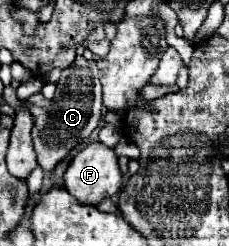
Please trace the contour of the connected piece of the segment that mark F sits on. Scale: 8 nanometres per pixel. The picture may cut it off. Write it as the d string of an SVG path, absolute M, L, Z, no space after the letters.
M90 143L86 145L68 165L66 173L64 173L64 187L70 195L74 195L80 203L88 203L88 205L98 205L102 199L112 197L116 193L122 191L124 185L124 177L122 171L118 167L118 157L114 153L114 149L108 149L102 143Z

